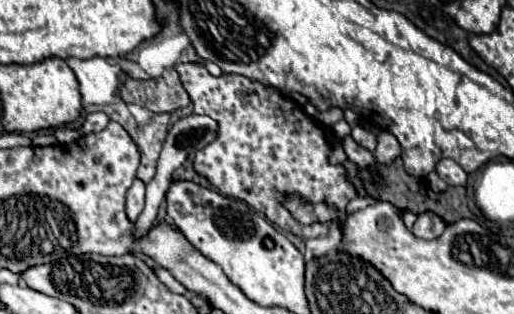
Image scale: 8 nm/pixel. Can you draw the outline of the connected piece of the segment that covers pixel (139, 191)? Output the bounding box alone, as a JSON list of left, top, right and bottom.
[125,179,145,223]

